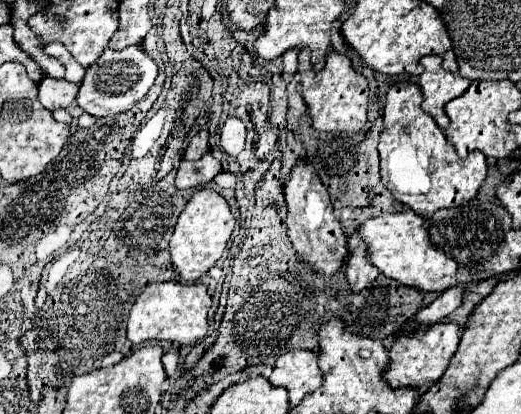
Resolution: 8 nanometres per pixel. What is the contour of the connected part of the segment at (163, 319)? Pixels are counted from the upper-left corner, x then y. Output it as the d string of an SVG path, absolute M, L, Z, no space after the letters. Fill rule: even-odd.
M177 281L151 283L137 297L127 323L127 339L133 345L145 341L173 341L179 345L191 345L207 335L207 311L211 307L211 297L203 283L183 285Z

